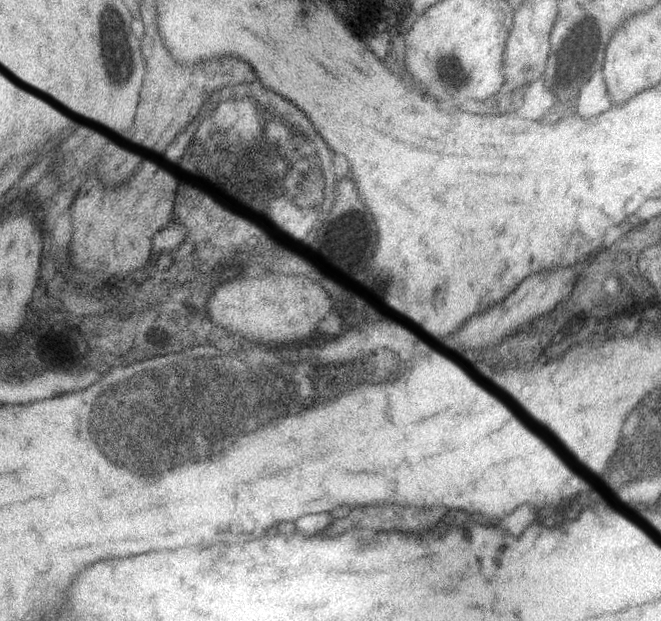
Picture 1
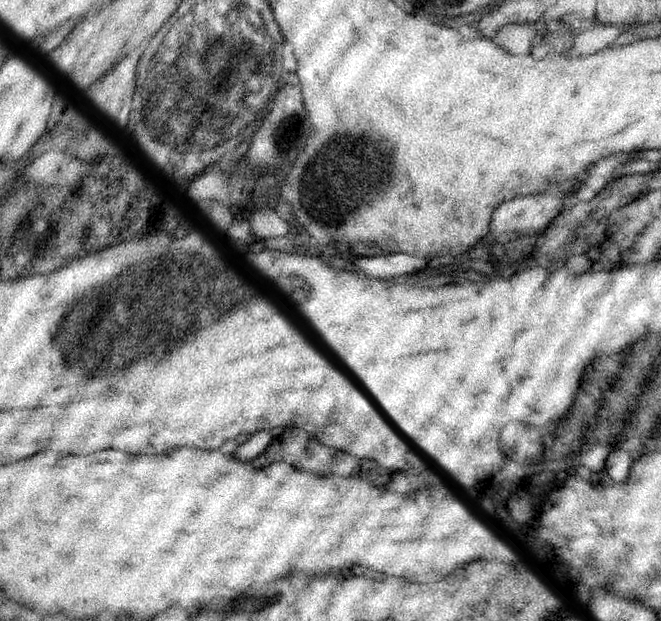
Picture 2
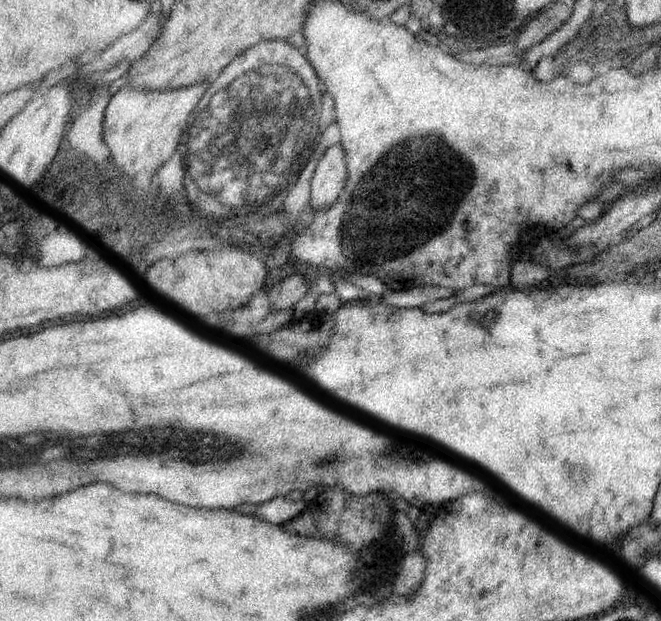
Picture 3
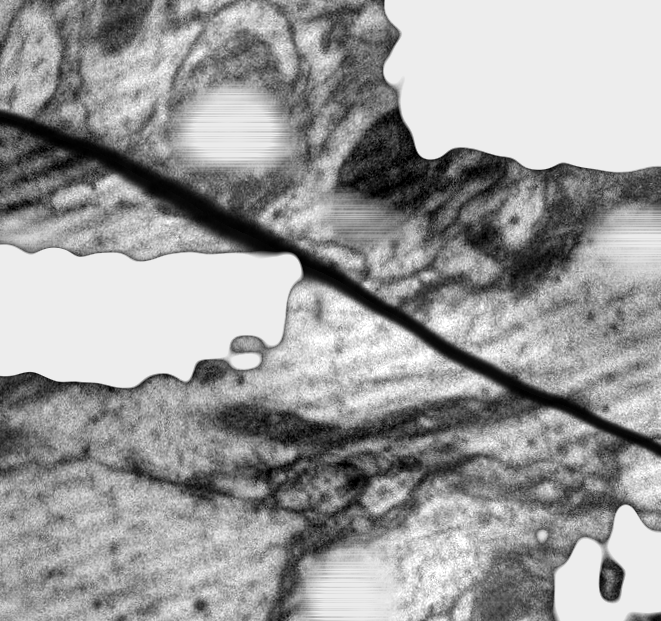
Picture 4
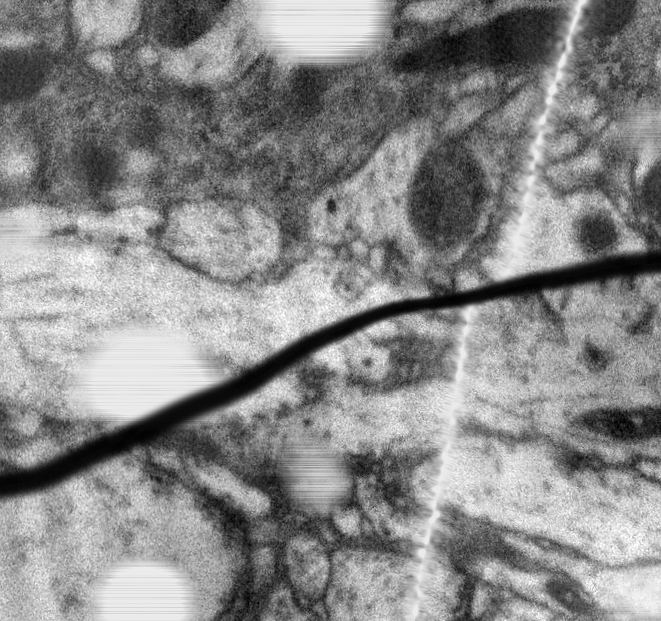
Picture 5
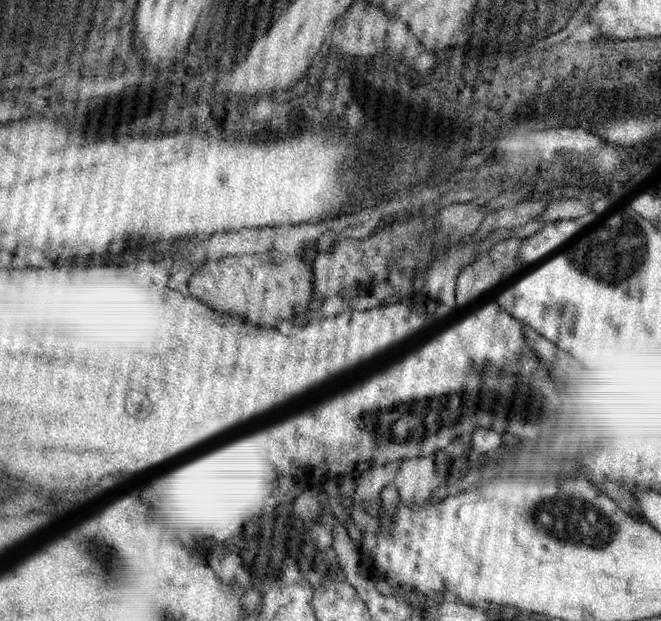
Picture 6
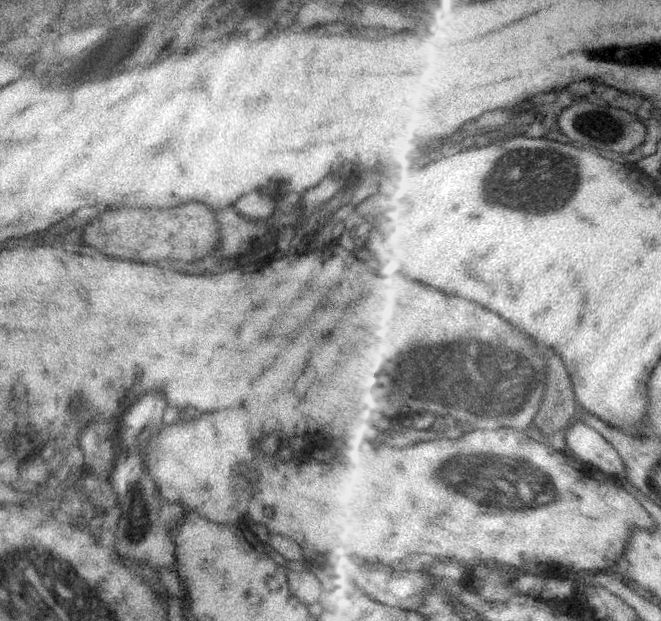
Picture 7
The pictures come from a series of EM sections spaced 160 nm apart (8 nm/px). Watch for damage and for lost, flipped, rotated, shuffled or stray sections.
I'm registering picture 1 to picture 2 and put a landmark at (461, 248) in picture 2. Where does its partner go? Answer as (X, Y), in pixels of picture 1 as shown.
(506, 307)

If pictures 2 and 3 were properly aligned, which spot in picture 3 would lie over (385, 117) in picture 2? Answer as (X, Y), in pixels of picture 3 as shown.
(427, 153)

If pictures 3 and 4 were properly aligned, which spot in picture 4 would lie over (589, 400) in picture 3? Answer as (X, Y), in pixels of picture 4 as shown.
(572, 367)

